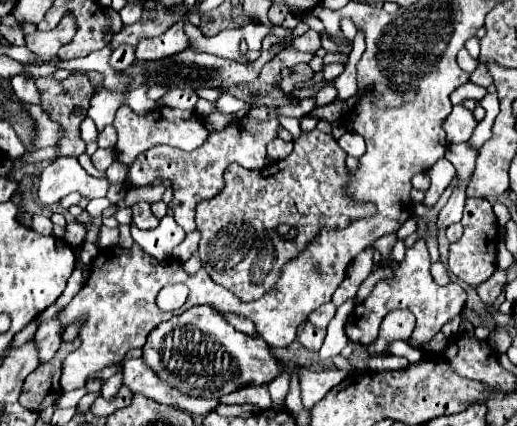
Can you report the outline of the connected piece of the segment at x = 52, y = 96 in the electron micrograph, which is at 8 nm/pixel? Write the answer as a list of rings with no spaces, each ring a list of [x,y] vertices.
[[[74,72],[62,82],[56,82],[50,76],[46,76],[46,78],[36,78],[36,86],[42,92],[42,108],[48,110],[50,116],[56,122],[60,122],[64,126],[64,130],[66,130],[66,138],[62,138],[58,142],[58,148],[60,148],[58,156],[80,156],[86,150],[86,144],[80,138],[80,122],[84,120],[86,110],[88,110],[88,100],[94,94],[94,90],[92,90],[92,86],[88,82],[88,76],[80,74],[80,72]]]

